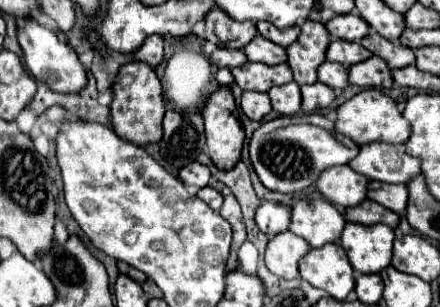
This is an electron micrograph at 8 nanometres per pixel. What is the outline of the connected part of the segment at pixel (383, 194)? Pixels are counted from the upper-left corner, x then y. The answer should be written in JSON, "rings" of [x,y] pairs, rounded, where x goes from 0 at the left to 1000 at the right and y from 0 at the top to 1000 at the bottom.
{"rings":[[[841,590],[836,603],[836,648],[882,674],[895,694],[923,687],[927,655],[927,609],[923,603],[886,603],[864,590]]]}

